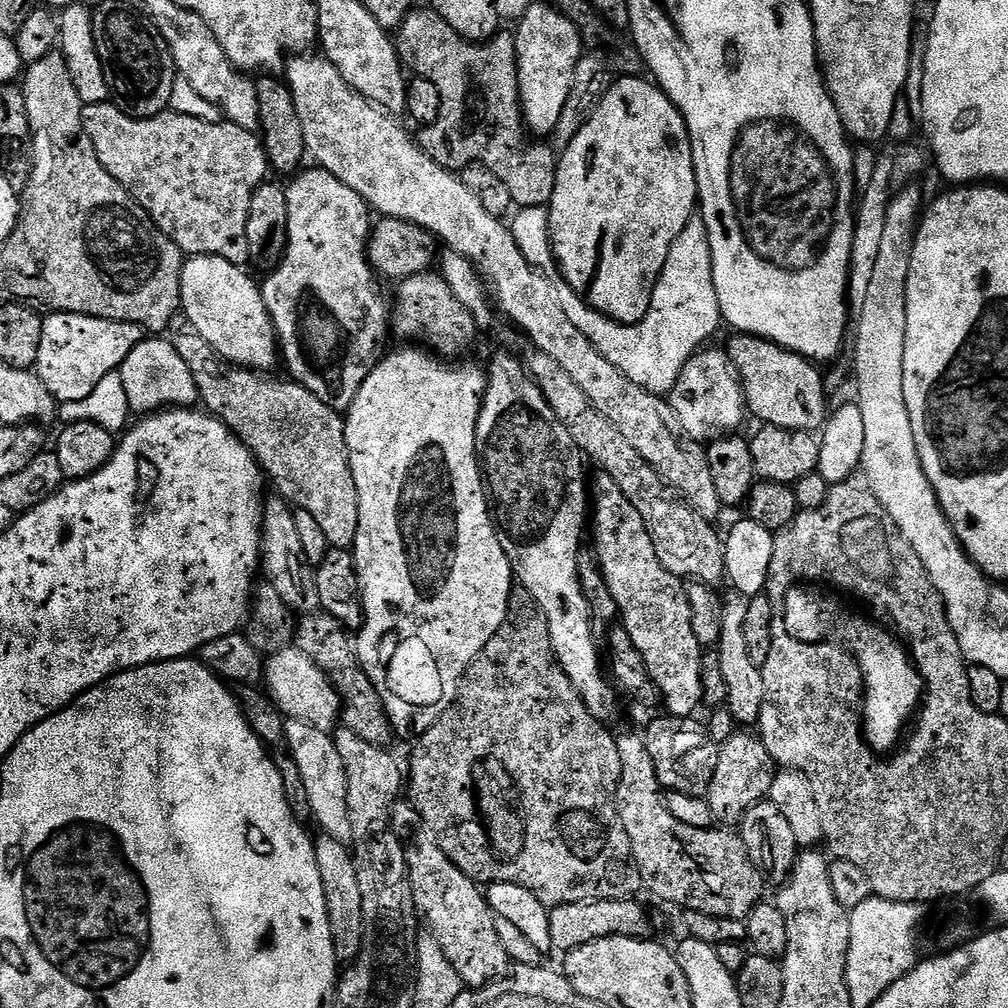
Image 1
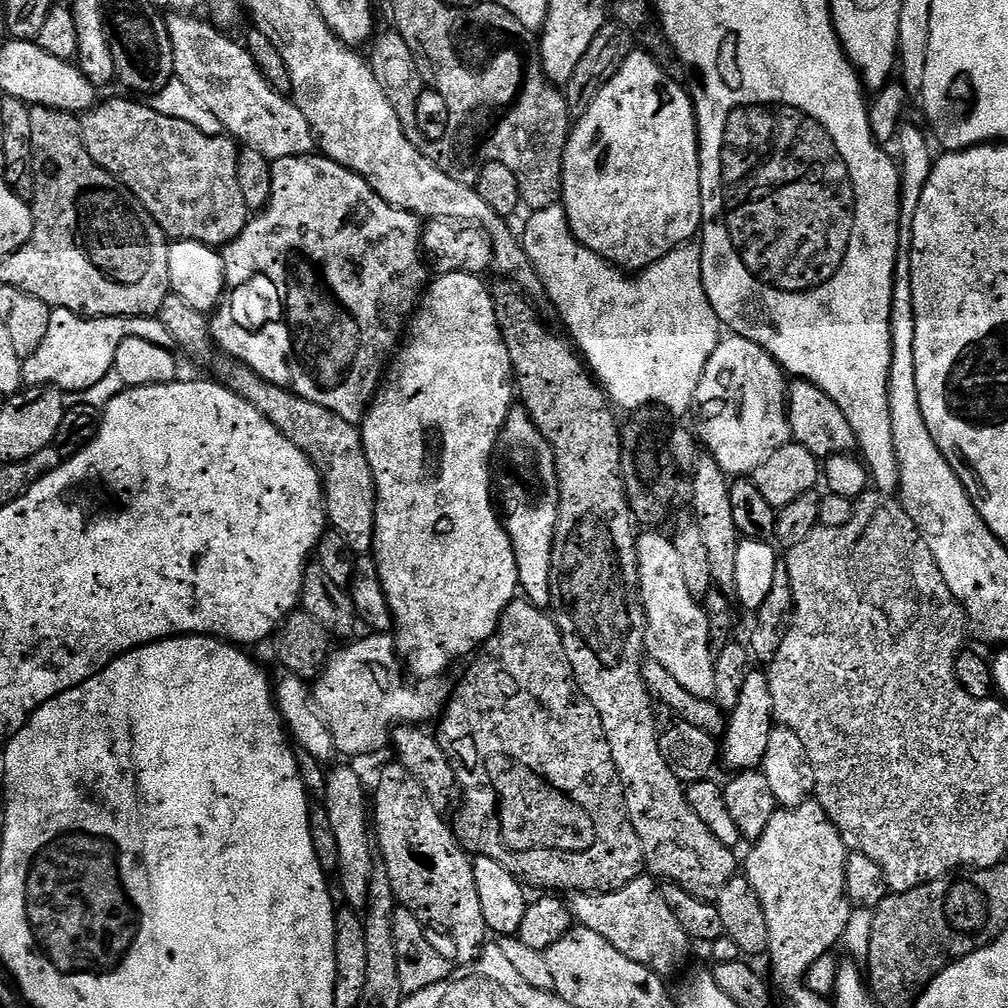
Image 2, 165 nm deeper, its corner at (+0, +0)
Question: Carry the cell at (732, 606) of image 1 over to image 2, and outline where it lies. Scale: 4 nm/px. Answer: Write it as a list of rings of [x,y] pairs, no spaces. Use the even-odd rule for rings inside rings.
[[[707,454],[696,457],[696,463],[691,469],[692,475],[692,512],[694,523],[702,530],[702,539],[706,542],[706,551],[710,554],[710,574],[713,585],[728,590],[736,583],[734,578],[734,561],[738,559],[738,546],[741,542],[740,531],[734,526],[734,514],[730,507],[730,477]]]

